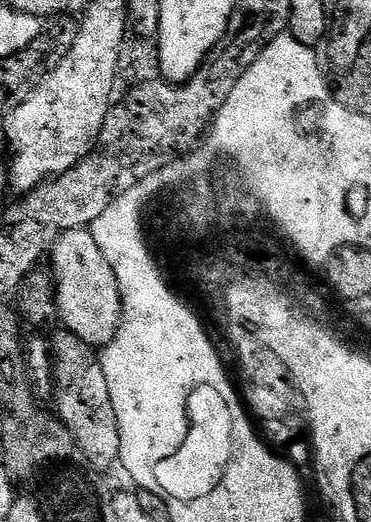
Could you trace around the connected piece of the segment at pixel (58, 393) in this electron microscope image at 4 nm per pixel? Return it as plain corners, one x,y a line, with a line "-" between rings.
63,328
57,331
50,338
55,413
70,436
74,436
88,465
97,471
108,470
120,461
120,433
118,420
114,416
114,404
110,404
110,388
106,384
106,372
102,372
100,355
70,331

